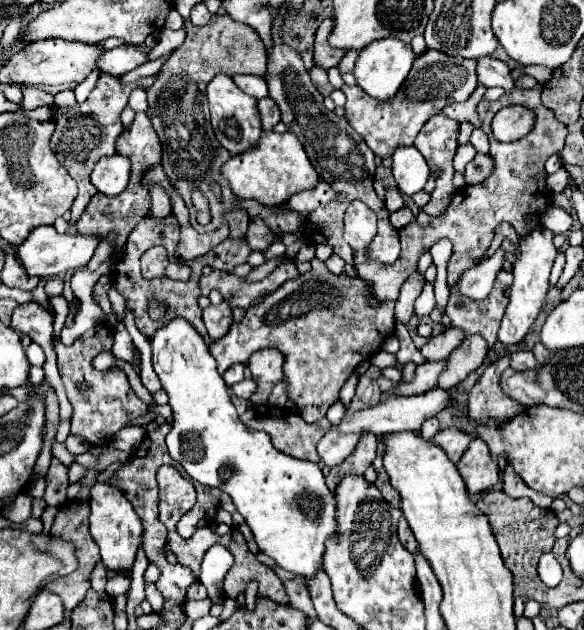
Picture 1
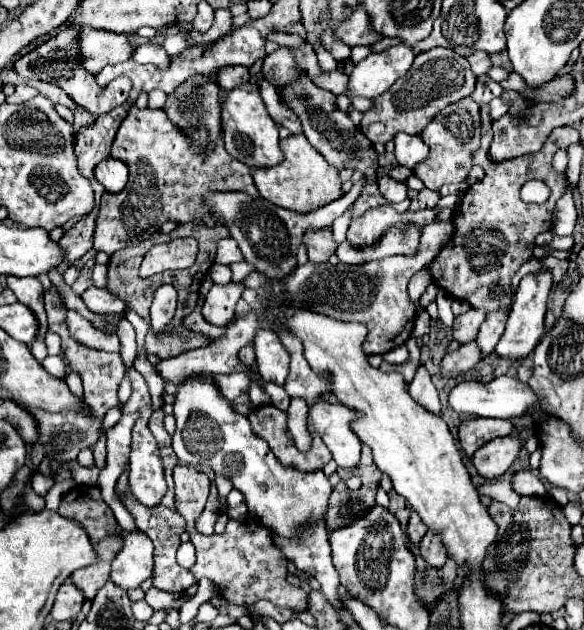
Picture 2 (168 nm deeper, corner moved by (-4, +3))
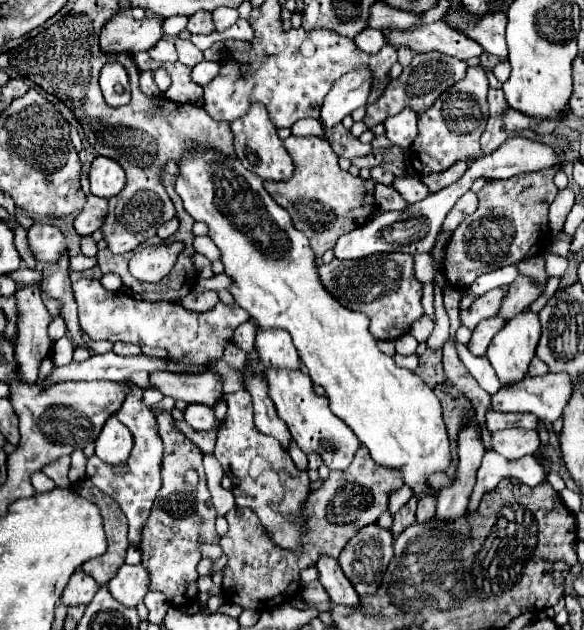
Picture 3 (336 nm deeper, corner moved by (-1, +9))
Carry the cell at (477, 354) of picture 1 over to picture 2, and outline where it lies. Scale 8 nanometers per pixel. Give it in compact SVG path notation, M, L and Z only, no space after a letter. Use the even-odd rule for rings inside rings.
M496 311L496 313L490 313L486 317L486 321L480 325L476 345L482 353L482 359L486 359L490 353L494 353L494 347L504 333L506 319L508 319L508 311Z

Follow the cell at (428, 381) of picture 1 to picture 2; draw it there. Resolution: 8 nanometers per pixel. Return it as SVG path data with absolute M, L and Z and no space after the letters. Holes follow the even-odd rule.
M474 341L466 343L466 345L460 345L458 349L444 355L444 359L440 363L440 377L456 379L462 373L466 373L468 369L472 369L480 359L482 357L480 357L480 351L478 351Z

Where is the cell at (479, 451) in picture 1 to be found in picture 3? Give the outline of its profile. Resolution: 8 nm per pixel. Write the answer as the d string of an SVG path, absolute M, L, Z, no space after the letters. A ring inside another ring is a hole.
M505 429L493 433L493 451L503 455L505 459L519 459L525 455L533 455L539 449L539 433L537 429Z

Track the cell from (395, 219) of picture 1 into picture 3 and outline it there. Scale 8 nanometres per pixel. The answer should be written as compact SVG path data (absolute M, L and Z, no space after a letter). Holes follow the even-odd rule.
M455 163L455 167L449 167L447 171L441 171L441 173L435 173L435 175L425 175L421 177L421 181L429 187L431 193L437 193L445 187L449 187L451 183L455 183L457 179L463 177L463 171L467 171L469 163Z

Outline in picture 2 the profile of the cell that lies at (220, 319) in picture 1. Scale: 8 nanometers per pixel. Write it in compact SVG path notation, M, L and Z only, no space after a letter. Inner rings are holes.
M244 281L228 283L224 287L214 285L202 305L204 319L216 327L226 327L236 317L236 303L242 297L244 289Z

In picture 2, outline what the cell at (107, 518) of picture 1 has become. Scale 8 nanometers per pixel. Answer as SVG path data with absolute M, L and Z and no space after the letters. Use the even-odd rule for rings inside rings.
M118 531L118 537L122 541L122 549L112 561L110 579L122 589L140 587L140 583L152 575L154 545L142 531Z

